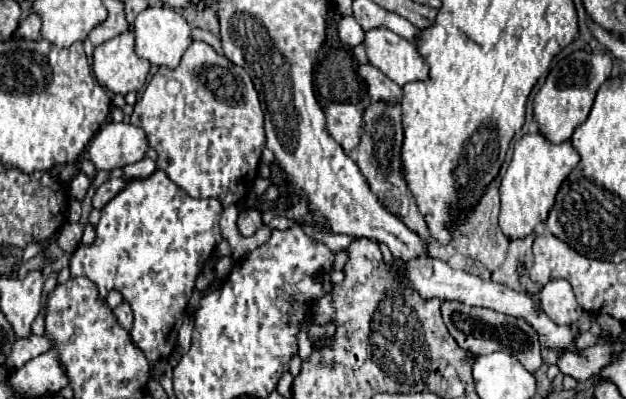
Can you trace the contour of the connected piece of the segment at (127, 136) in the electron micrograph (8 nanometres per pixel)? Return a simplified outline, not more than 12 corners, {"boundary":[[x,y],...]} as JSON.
{"boundary":[[109,122],[87,156],[97,170],[143,160],[143,128]]}

